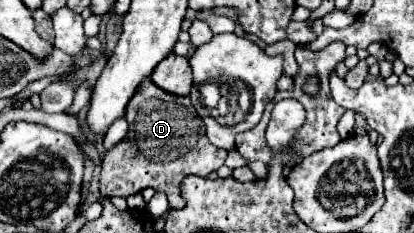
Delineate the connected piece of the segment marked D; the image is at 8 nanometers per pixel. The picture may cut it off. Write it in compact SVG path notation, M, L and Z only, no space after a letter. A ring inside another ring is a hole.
M144 80L128 102L126 120L128 134L116 146L112 146L102 160L102 196L130 196L146 188L154 188L168 194L170 208L184 208L186 200L180 194L182 180L192 174L206 178L226 160L226 150L216 148L206 138L202 118L198 112L194 112L190 98L168 94L150 80Z

